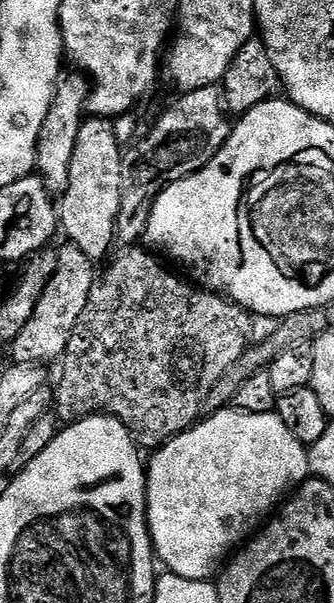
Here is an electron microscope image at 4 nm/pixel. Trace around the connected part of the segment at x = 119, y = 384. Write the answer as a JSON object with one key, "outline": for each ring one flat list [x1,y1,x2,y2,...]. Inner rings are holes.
{"outline":[[141,249,122,250,120,252,122,255,102,275,100,272,99,278,94,282,91,297,87,297,87,309,83,309,83,317,79,317,79,321,71,333,71,341,67,341,67,349,59,363,61,384,55,387,55,414,58,420,65,425,76,423,78,419,86,419,88,415,111,415,114,419,121,420,122,425,133,434,134,440,142,448,156,449,175,438,176,435,181,435,189,430,202,418,207,393,211,393,211,389,215,389,219,377,223,377,223,373,227,373,227,369,231,369,231,365,235,361,239,361,239,357,243,357,243,353,251,345,254,316,238,303,234,303,232,299,226,299,224,295,202,289,192,282,184,283,179,276,172,275,160,263,162,260,156,254,150,253,148,250,145,250,146,252,137,250]]}

